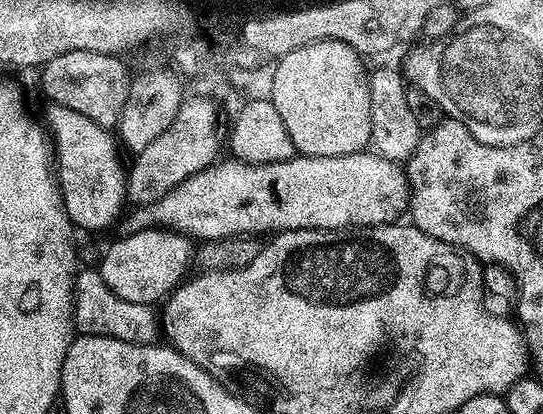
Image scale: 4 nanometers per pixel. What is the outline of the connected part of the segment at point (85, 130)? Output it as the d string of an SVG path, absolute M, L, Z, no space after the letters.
M48 103L45 108L46 131L54 148L54 170L68 220L84 231L111 228L126 207L126 167L120 164L121 148L113 132L90 121L90 117L82 117L82 113L74 113L74 109L66 109L66 105Z

